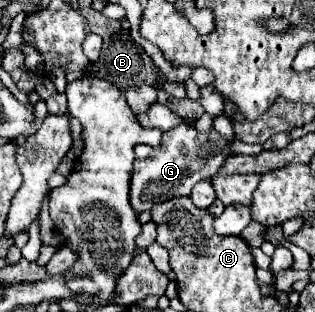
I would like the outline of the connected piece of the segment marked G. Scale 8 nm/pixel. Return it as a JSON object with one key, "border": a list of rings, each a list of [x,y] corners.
{"border":[[[180,124],[162,136],[162,144],[156,148],[156,156],[148,156],[142,160],[134,160],[132,180],[130,180],[130,204],[136,214],[144,210],[152,210],[156,204],[168,202],[176,196],[190,196],[192,186],[198,180],[212,178],[220,164],[230,156],[230,142],[222,138],[216,130],[202,136],[194,126]]]}

